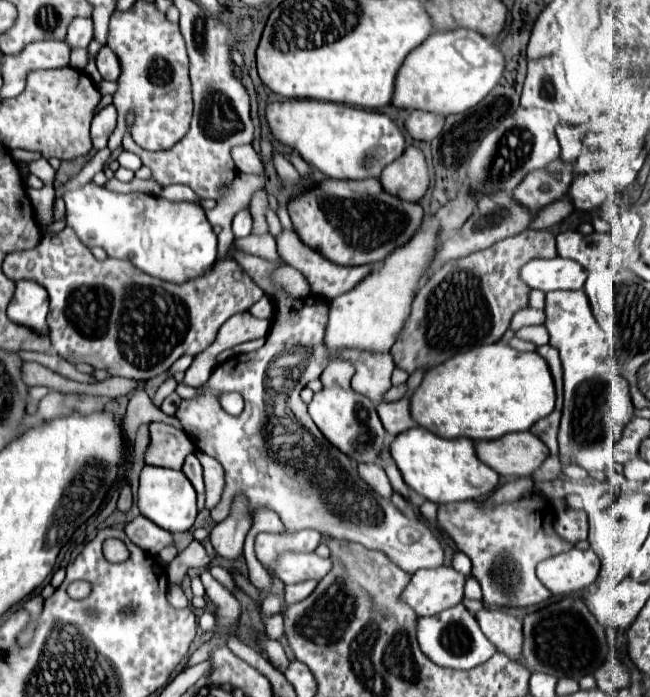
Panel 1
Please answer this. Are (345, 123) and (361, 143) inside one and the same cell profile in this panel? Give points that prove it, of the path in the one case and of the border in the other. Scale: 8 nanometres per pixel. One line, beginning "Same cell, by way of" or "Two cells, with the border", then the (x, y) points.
Same cell, by way of (350, 136)

